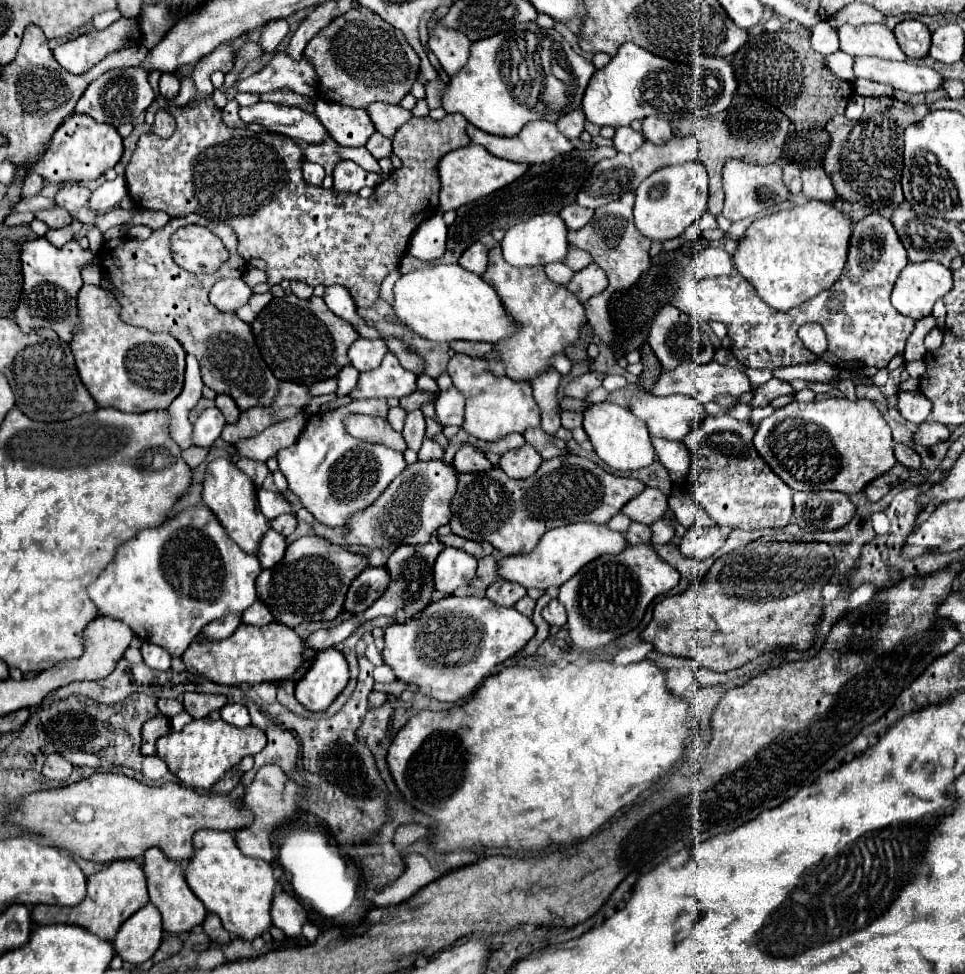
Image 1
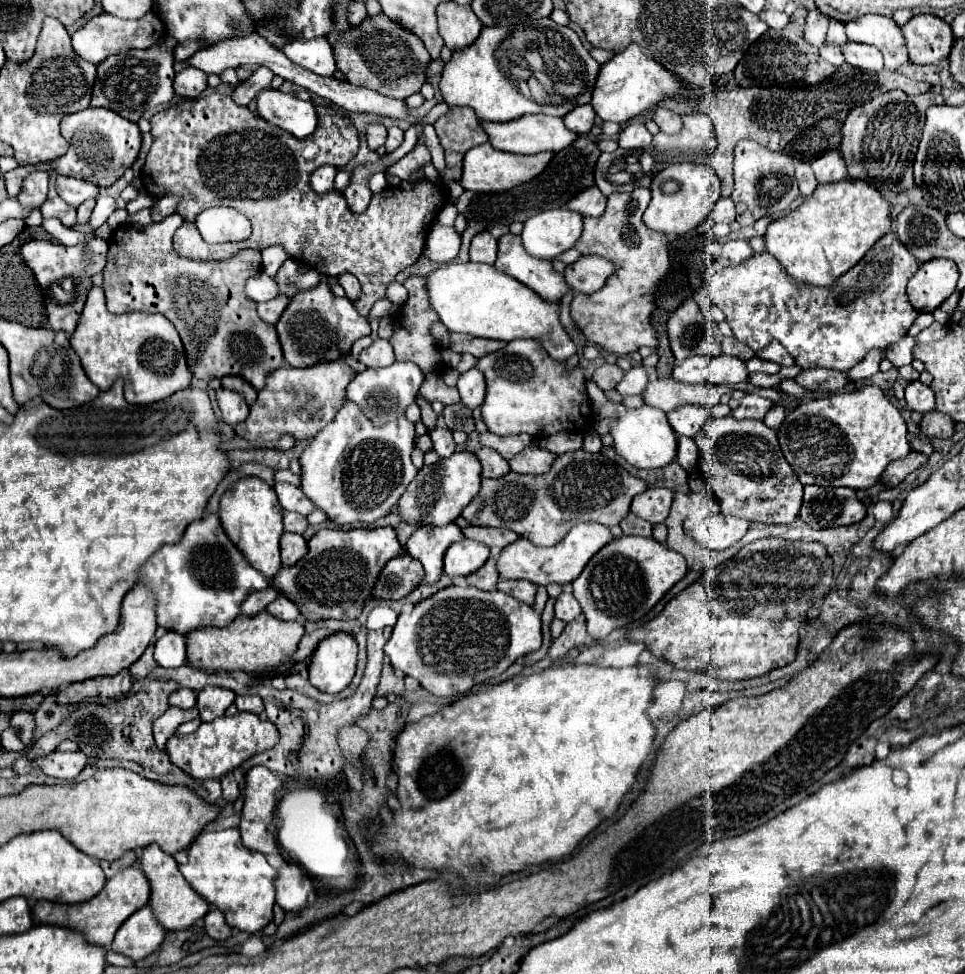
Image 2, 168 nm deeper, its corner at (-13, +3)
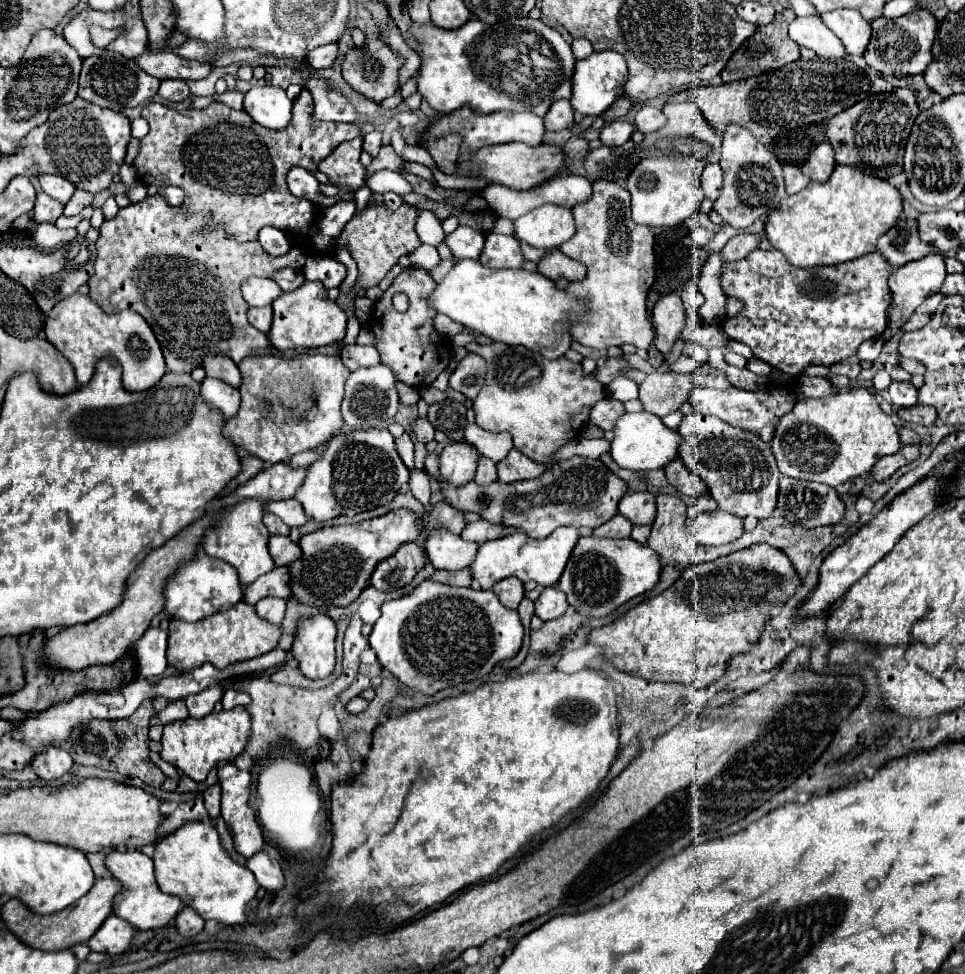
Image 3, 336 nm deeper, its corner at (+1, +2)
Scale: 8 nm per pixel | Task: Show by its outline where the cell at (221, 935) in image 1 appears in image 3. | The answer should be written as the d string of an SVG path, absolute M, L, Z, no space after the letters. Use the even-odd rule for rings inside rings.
M186 906L186 908L176 916L176 928L178 928L178 934L180 934L180 936L190 938L190 936L196 936L196 934L204 928L204 920L202 920L190 906Z

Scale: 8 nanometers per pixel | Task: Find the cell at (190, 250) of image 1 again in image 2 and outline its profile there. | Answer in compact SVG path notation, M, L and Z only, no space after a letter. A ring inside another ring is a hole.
M216 91L200 99L180 101L156 113L150 119L150 125L154 143L142 169L142 185L146 195L154 199L164 195L176 195L180 199L176 213L186 221L174 233L174 249L182 257L194 261L224 261L244 249L280 245L292 259L310 265L320 275L356 275L362 285L362 295L354 307L364 317L376 301L386 297L386 289L394 277L422 255L428 237L426 219L428 225L434 225L442 203L446 201L446 181L460 179L462 175L464 153L488 141L474 109L452 107L434 123L446 153L444 175L438 175L438 181L424 177L414 183L412 189L386 187L382 193L372 195L364 213L354 213L350 211L346 197L324 197L312 191L310 175L322 165L322 159L306 161L300 155L302 147L308 143L320 145L320 151L336 151L336 161L340 155L338 151L346 151L346 161L356 155L358 131L330 107L318 107L318 129L306 139L270 127L268 121L256 119L248 107L236 105L230 95ZM216 205L232 207L250 219L252 235L248 241L210 245L202 239L194 217Z

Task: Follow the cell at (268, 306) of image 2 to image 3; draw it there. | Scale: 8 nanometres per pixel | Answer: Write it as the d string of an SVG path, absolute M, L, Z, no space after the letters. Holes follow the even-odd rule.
M264 306L264 308L250 308L248 310L248 320L254 328L258 328L260 332L268 334L270 326L272 326L272 306Z

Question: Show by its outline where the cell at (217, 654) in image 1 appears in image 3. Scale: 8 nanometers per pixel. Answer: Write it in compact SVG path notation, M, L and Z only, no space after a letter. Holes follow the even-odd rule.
M244 600L234 604L232 608L212 614L198 622L186 622L186 620L170 620L168 626L168 664L178 670L194 670L206 662L214 664L216 668L226 668L234 662L250 660L256 656L262 656L278 646L280 640L280 628L264 622L254 606L246 604Z

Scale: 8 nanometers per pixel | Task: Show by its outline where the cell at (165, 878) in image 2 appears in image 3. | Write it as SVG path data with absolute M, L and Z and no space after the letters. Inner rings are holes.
M112 850L104 862L106 862L106 868L112 872L112 876L124 886L120 890L120 894L116 894L116 900L112 906L114 914L128 920L136 930L162 928L182 910L180 898L168 896L158 888L158 884L154 880L152 858L148 858L140 850Z

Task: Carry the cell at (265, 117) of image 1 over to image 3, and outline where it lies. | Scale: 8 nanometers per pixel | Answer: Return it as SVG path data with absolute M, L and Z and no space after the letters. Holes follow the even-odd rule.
M252 86L244 96L244 110L258 124L272 130L282 130L292 118L292 100L278 86Z

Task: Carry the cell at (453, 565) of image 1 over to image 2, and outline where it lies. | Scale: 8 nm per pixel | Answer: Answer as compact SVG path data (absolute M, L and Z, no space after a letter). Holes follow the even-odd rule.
M462 539L444 555L444 573L448 577L468 577L488 561L490 549L478 541Z

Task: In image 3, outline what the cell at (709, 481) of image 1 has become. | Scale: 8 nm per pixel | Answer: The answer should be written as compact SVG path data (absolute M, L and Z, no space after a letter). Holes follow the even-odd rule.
M698 412L684 416L678 432L682 434L678 456L708 484L708 490L712 488L710 494L720 510L728 510L740 518L756 516L760 520L772 514L778 500L780 472L770 444L762 442L758 434L732 428L716 416L704 416Z

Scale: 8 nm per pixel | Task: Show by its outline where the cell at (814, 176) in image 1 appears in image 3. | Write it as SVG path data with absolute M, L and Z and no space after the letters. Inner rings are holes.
M822 142L822 144L818 144L812 150L812 154L804 162L802 170L804 170L804 174L810 180L814 180L814 182L826 182L830 178L832 170L834 170L834 166L836 166L836 160L834 160L832 146L830 146L830 142Z

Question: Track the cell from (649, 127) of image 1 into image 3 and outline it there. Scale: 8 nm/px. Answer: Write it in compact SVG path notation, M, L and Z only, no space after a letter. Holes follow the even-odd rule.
M644 104L638 112L636 112L636 130L640 130L642 134L650 134L660 130L666 124L664 112L660 108L654 108L650 104Z

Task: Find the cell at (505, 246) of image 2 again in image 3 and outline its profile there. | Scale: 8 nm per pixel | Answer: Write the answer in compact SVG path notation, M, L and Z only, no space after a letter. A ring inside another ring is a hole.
M490 232L486 234L486 244L480 254L480 262L488 268L520 268L522 266L520 244L514 236L504 236Z

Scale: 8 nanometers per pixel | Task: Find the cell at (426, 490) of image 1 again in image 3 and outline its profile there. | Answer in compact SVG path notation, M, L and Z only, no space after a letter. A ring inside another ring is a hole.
M450 442L440 454L440 474L454 486L464 486L476 474L480 452L468 442Z

